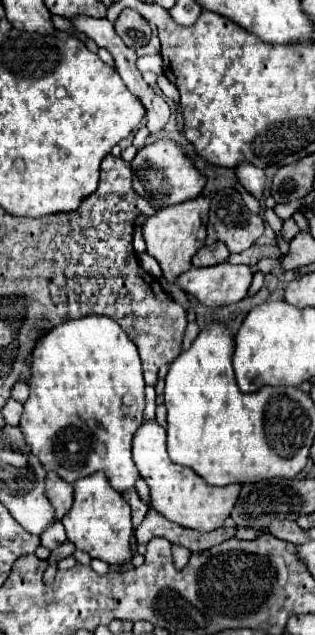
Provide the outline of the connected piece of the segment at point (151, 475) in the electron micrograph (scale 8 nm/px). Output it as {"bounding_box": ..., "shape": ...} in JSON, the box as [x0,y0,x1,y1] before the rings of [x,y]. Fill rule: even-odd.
{"bounding_box":[133,420,239,532],"shape":[[[145,420],[133,434],[133,462],[137,464],[143,480],[147,482],[151,490],[151,506],[161,512],[167,520],[209,532],[223,526],[223,520],[231,514],[231,508],[239,496],[239,484],[227,484],[227,486],[211,486],[207,484],[199,474],[195,474],[191,468],[179,466],[171,462],[165,446],[165,428],[157,420]]]}

